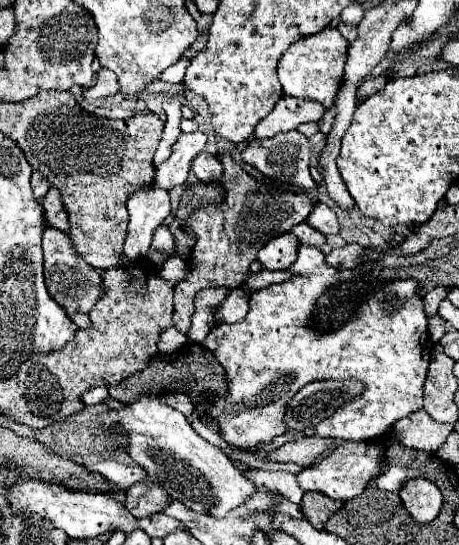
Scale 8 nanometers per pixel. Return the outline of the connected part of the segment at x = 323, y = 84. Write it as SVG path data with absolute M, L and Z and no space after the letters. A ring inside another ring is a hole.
M329 26L315 36L305 36L299 42L293 42L279 58L277 66L283 92L293 98L315 98L325 106L325 110L329 110L333 106L337 90L341 88L347 50L349 40L345 40L341 34L337 34L335 28Z

